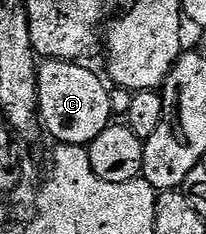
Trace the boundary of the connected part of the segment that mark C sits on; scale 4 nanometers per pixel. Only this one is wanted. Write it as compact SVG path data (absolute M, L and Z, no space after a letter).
M48 59L38 64L38 120L42 130L47 130L55 143L87 147L106 127L112 126L113 112L108 84L83 66L87 65L79 61L66 63L64 59Z

